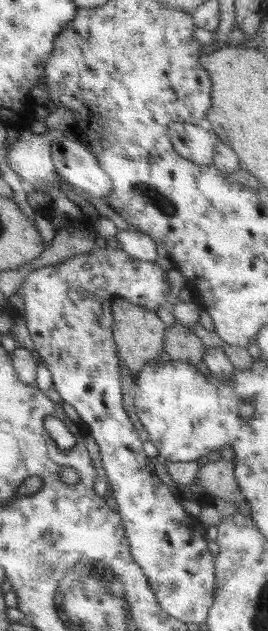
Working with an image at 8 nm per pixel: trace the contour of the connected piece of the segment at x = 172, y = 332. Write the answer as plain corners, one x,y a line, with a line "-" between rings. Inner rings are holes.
176,320
173,326
165,330
164,351
171,360
199,365
205,355
206,345
199,336

